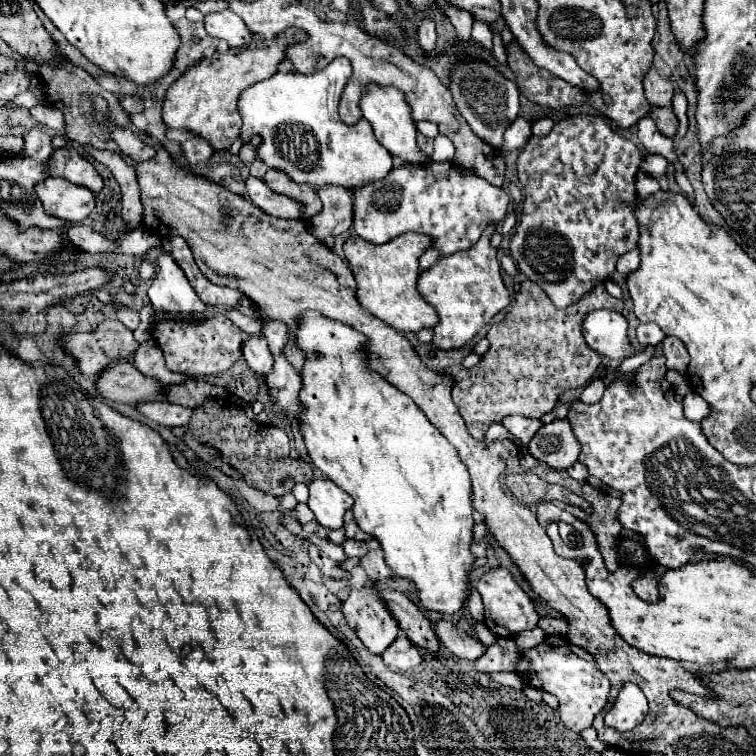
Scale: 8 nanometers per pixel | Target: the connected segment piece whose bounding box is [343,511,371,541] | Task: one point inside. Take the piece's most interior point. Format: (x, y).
(352, 531)

